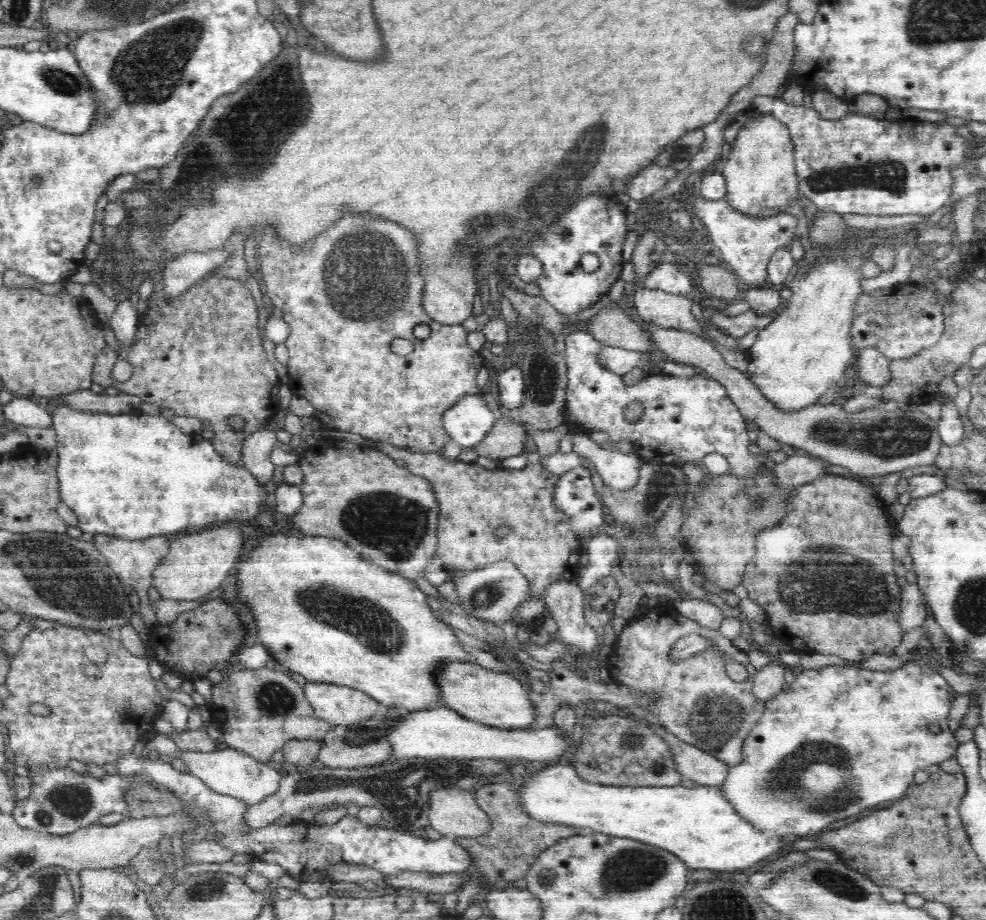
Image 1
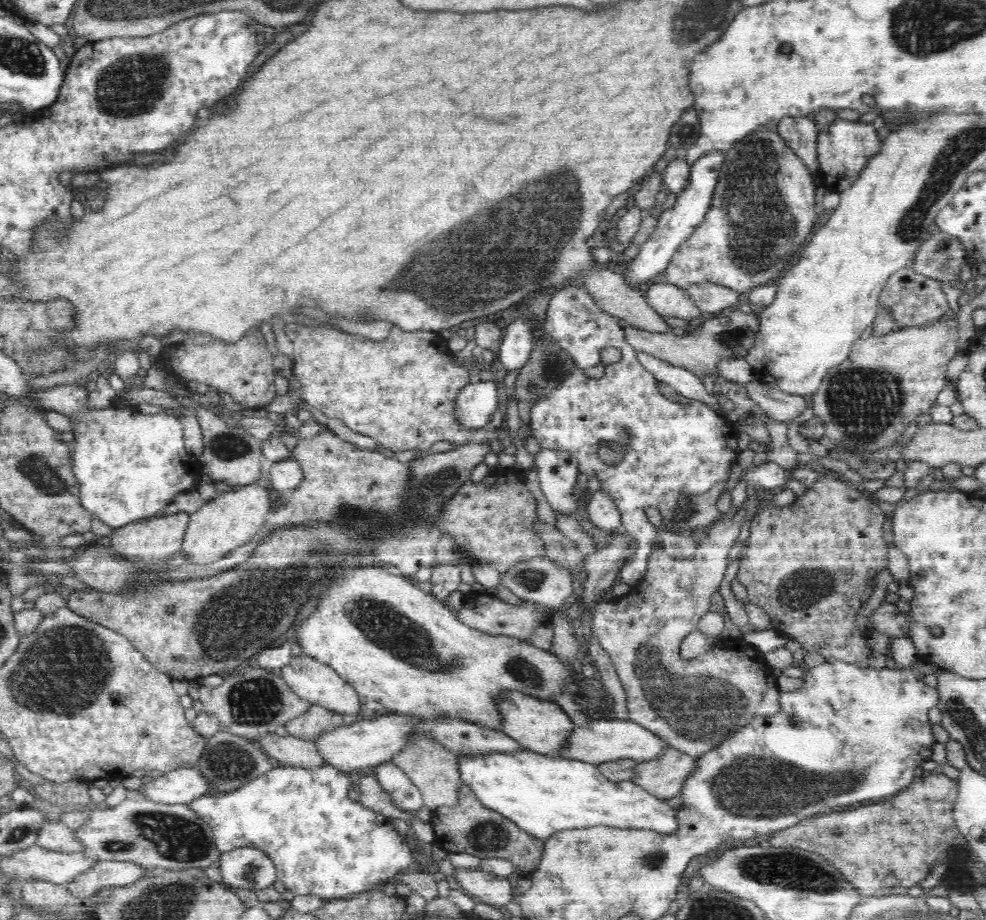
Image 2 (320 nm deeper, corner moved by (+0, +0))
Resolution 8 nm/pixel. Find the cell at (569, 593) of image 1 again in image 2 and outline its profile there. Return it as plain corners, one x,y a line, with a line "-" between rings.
539,556
510,566
506,572
501,574
500,583
520,600
530,601
551,610
560,610
574,590
574,576
570,569
558,566
549,557

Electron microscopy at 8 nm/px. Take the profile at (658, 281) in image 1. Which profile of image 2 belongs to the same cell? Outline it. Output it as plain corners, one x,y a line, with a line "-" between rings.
700,282
700,284
690,284
685,288
696,306
701,310
703,318
709,318
714,314
736,304
739,292
726,288
720,284
711,282

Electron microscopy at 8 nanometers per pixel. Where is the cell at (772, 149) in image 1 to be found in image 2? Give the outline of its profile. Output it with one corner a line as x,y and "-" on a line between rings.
756,129
725,152
709,212
704,222
678,248
664,270
664,282
683,289
692,283
711,282
739,293
772,282
785,272
786,266
796,261
802,242
810,236
812,226
818,220
815,194
815,174
786,145
777,130

